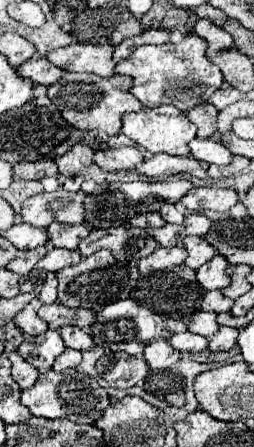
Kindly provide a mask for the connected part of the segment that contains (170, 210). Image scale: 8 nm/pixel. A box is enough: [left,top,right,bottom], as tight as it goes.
[159,205,185,225]

